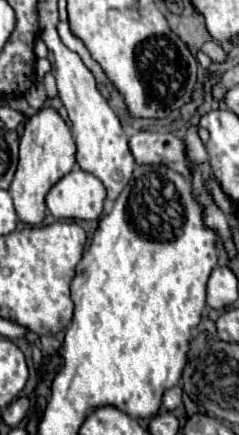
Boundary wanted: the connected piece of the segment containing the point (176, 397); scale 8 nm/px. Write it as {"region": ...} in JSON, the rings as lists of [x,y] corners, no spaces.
{"region":[[[172,387],[172,389],[168,389],[166,393],[164,393],[164,407],[168,409],[168,411],[174,411],[178,405],[182,403],[182,389],[180,387]]]}

